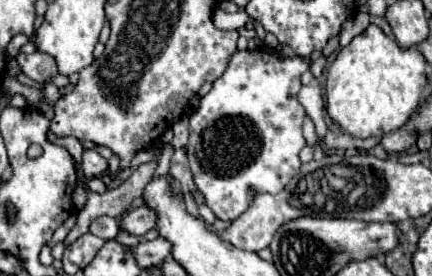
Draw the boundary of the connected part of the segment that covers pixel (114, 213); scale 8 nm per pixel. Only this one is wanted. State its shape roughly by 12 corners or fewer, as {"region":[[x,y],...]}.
{"region":[[157,163],[141,165],[123,185],[97,195],[77,213],[65,245],[87,233],[95,217],[119,217],[145,185]]}

